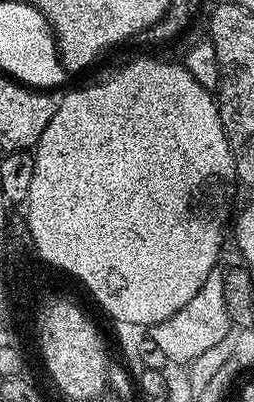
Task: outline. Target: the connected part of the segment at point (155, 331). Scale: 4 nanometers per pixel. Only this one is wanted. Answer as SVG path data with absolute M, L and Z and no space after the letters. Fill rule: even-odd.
M220 269L212 270L199 292L175 312L175 316L167 316L159 324L148 327L147 337L163 352L166 363L169 364L186 364L194 358L202 356L205 352L222 345L231 334L230 328L225 325L225 314L227 305L224 299L223 280L224 273ZM191 318L211 318L211 320L190 320Z

